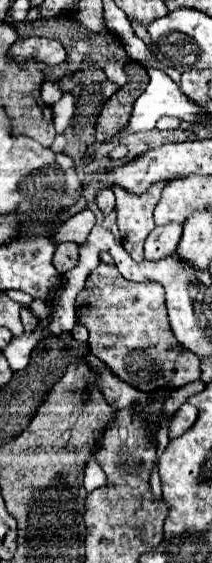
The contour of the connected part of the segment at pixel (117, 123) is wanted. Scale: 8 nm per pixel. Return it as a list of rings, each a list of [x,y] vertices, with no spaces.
[[[120,87],[102,107],[96,121],[96,139],[108,141],[112,135],[124,129],[130,117],[130,87]]]

